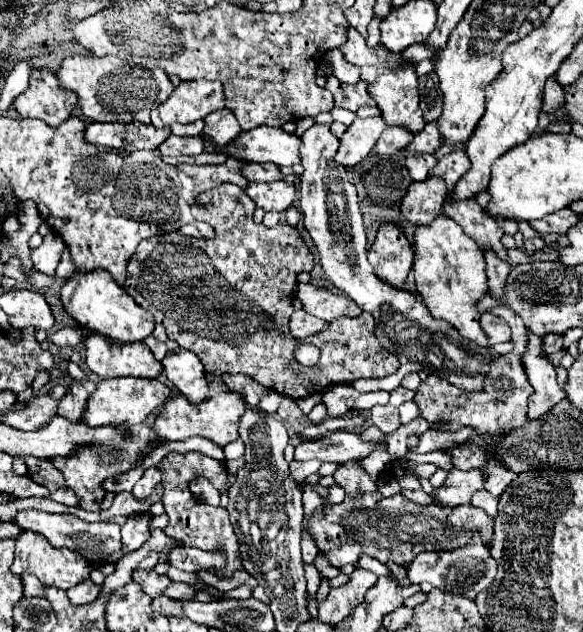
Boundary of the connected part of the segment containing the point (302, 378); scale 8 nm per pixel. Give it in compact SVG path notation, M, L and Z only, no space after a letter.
M221 183L219 185L221 189L211 189L203 195L199 195L199 199L195 199L193 203L193 217L195 219L201 219L205 223L209 223L215 231L215 237L213 239L195 239L195 237L185 237L183 233L167 233L167 235L155 235L151 239L145 239L143 243L139 243L135 255L131 257L129 261L129 267L127 267L127 293L137 301L137 305L141 305L145 311L153 313L155 321L161 323L165 329L167 329L167 335L171 341L177 341L179 347L183 349L189 349L193 351L203 367L205 367L205 373L209 377L221 377L225 373L245 373L249 377L253 377L257 383L265 385L267 389L275 389L277 393L285 395L285 397L291 397L291 399L303 399L307 395L313 395L313 393L321 393L325 391L329 385L337 385L337 383L349 383L349 381L355 381L355 379L371 379L371 377L387 377L391 373L395 373L399 369L399 361L393 353L385 353L383 349L379 349L377 345L377 339L375 339L375 319L370 313L362 312L361 319L337 319L333 321L325 331L321 331L319 335L313 335L309 337L305 343L311 343L315 347L321 349L321 359L317 361L315 367L305 367L301 365L297 359L295 359L295 349L299 347L299 341L295 341L289 333L289 317L291 317L291 311L293 311L293 295L295 295L295 287L297 287L297 275L301 271L311 271L313 269L313 255L309 251L309 247L305 245L305 241L301 239L299 235L299 229L297 227L291 227L291 225L277 225L273 229L265 227L265 225L257 225L253 221L253 201L249 199L249 195L241 189L241 187L235 187L235 183Z

